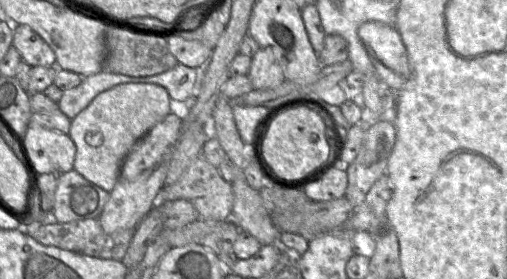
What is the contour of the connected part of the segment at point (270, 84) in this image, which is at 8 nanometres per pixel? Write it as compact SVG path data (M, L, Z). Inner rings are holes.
M260 47L252 57L248 76L254 89L273 88L286 80L272 50L265 47Z

